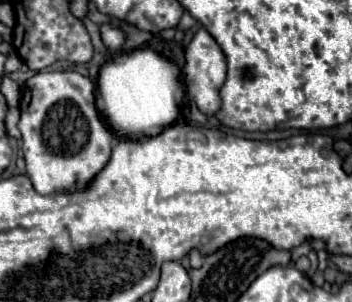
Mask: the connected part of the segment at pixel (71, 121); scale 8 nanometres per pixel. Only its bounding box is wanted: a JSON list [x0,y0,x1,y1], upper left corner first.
[19,71,111,195]

